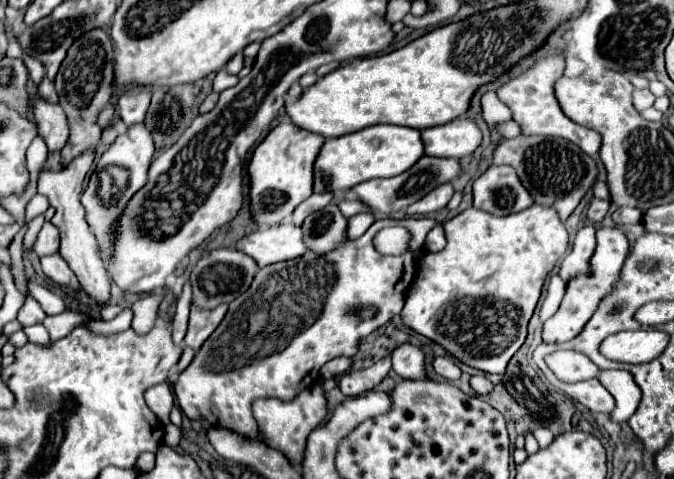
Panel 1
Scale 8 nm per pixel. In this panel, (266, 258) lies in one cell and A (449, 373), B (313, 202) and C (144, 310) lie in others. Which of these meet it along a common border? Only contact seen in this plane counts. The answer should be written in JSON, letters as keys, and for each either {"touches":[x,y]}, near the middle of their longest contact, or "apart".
{"A":"apart","B":{"touches":[293,224]},"C":"apart"}

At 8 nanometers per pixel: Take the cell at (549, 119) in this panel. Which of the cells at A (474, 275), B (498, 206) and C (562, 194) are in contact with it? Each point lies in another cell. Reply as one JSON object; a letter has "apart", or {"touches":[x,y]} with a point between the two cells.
{"A":"apart","B":"apart","C":{"touches":[563,139]}}

